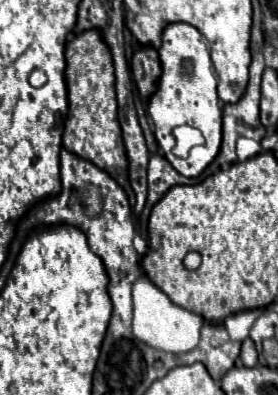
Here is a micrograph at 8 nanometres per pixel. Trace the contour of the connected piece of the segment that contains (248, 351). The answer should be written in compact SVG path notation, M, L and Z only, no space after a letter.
M245 339L241 345L241 361L245 363L245 367L255 367L257 365L257 351L251 339Z

